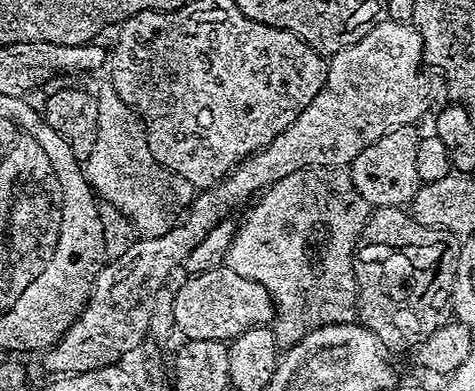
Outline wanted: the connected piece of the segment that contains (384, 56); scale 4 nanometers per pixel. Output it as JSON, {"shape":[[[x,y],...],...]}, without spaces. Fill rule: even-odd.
{"shape":[[[382,18],[359,42],[328,57],[327,63],[329,69],[323,90],[311,98],[311,106],[307,106],[283,134],[239,161],[217,184],[200,189],[167,234],[134,239],[131,250],[102,265],[85,309],[57,343],[44,349],[40,357],[42,366],[53,372],[49,374],[87,373],[106,368],[120,363],[120,359],[134,349],[140,349],[149,328],[153,294],[159,286],[166,285],[167,278],[184,265],[187,254],[191,254],[219,222],[234,215],[233,208],[248,205],[266,188],[279,182],[279,178],[295,174],[295,170],[345,168],[362,150],[367,150],[371,142],[379,142],[383,134],[391,134],[391,130],[399,130],[399,126],[416,125],[417,120],[428,114],[429,107],[437,100],[437,91],[443,88],[442,81],[432,80],[423,67],[421,35],[409,20]]]}

